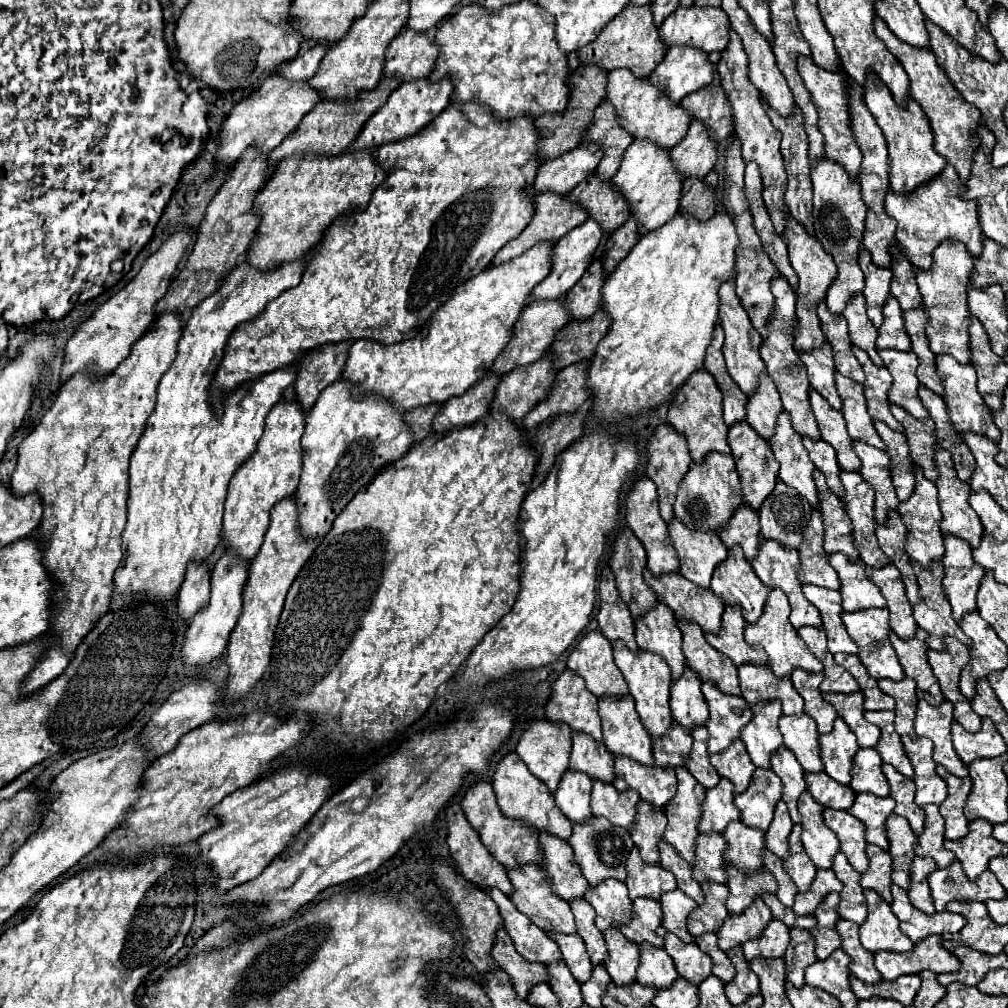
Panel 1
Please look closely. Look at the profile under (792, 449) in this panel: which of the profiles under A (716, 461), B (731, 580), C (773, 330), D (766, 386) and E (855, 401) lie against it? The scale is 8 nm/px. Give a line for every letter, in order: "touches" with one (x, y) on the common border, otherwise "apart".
A: apart
B: apart
C: touches (791, 423)
D: touches (774, 425)
E: apart

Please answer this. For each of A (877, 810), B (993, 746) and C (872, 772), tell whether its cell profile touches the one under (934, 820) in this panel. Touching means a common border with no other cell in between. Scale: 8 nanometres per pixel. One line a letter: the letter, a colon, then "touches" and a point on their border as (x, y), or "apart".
A: apart
B: apart
C: apart

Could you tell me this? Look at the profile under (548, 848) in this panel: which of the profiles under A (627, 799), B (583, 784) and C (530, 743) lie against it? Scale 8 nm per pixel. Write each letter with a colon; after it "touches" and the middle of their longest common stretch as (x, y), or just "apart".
A: apart
B: apart
C: apart

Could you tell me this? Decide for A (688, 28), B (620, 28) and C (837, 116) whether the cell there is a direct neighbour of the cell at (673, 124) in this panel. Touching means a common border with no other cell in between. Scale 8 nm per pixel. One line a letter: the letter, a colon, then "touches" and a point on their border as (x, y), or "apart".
A: apart
B: touches (628, 70)
C: apart

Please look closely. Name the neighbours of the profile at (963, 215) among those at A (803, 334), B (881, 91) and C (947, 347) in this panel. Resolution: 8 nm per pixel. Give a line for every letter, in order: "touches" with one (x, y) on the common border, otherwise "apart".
A: apart
B: touches (919, 185)
C: touches (940, 243)

